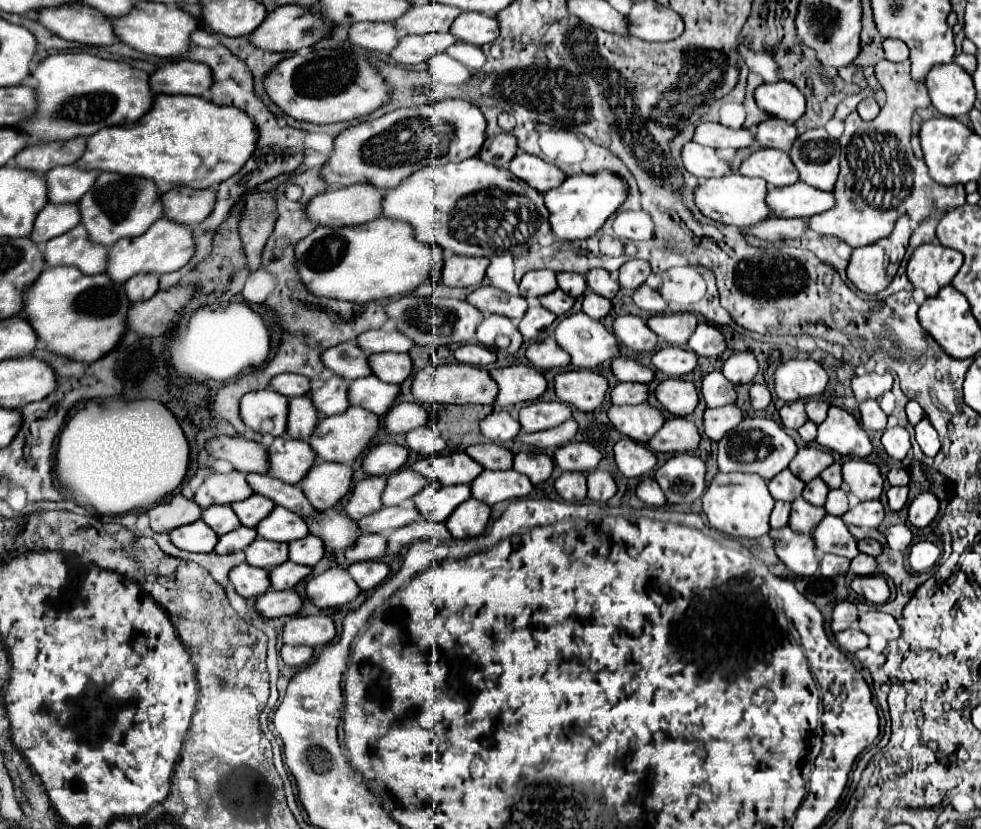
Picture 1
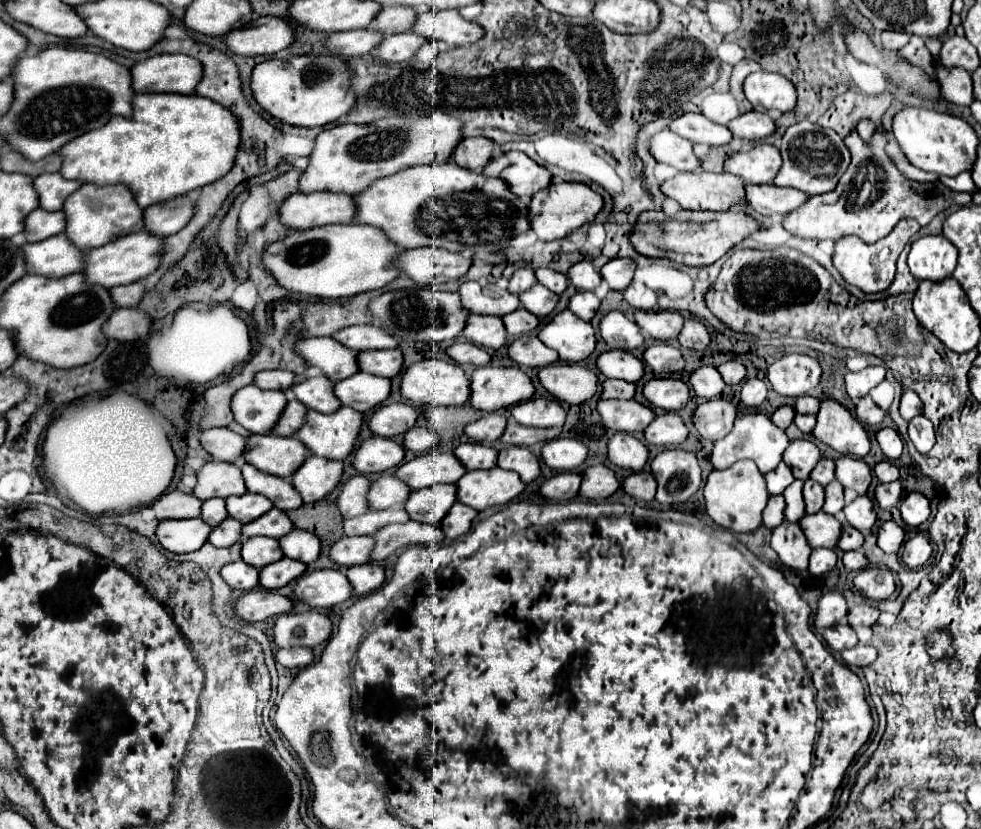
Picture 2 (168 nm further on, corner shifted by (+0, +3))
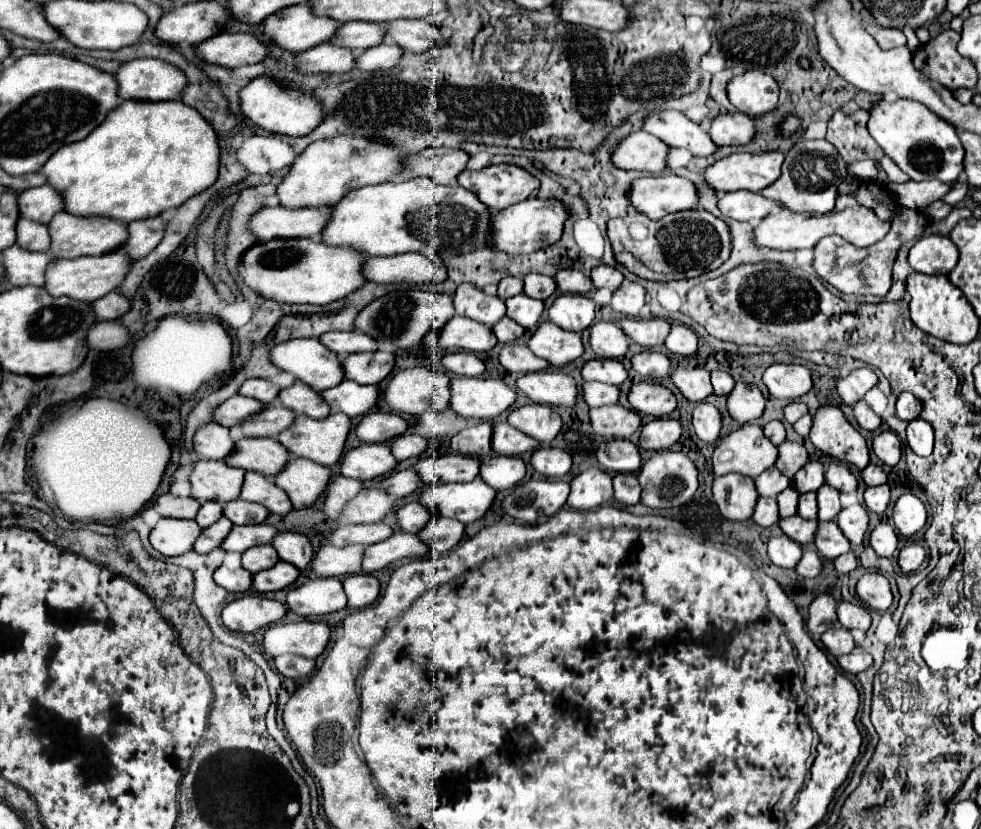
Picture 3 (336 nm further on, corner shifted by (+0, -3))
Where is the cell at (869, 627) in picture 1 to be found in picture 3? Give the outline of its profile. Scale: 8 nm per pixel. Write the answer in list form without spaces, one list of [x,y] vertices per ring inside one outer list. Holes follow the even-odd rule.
[[[839,603],[839,625],[845,629],[863,629],[867,631],[871,625],[871,615],[865,607],[853,603]]]

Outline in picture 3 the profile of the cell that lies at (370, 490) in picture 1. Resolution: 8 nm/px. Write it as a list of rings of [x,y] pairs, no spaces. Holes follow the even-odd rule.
[[[343,475],[335,477],[329,485],[327,497],[325,497],[325,507],[323,511],[331,517],[331,519],[339,519],[343,507],[361,491],[361,483],[357,479],[347,479]]]

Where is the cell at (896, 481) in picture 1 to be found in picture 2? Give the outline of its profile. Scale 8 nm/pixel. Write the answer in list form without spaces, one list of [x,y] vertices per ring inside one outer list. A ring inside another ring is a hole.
[[[889,461],[877,463],[873,471],[875,471],[875,475],[877,475],[877,479],[879,479],[881,483],[891,483],[891,481],[897,481],[897,479],[899,479],[897,467],[895,467],[893,463],[889,463]]]

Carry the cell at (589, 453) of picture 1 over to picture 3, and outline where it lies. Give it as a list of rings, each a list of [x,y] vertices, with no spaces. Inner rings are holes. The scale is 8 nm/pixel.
[[[541,447],[533,453],[531,465],[537,473],[545,477],[563,477],[569,473],[573,459],[567,451],[557,449],[557,447]]]

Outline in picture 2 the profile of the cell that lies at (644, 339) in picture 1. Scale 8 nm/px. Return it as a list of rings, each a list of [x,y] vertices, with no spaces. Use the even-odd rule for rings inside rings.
[[[611,311],[601,319],[599,335],[611,349],[635,351],[645,343],[645,335],[637,323],[625,317],[621,311]]]

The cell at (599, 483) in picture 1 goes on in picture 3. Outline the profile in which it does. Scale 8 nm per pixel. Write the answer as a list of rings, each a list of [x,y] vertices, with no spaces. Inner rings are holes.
[[[591,467],[571,481],[567,505],[571,509],[597,509],[613,499],[613,479],[599,467]]]

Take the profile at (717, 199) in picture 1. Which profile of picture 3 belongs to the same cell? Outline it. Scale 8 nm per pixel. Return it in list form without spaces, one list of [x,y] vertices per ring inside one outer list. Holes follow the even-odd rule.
[[[655,175],[655,177],[641,177],[633,181],[633,187],[629,191],[629,199],[633,203],[633,207],[639,213],[645,213],[649,219],[661,219],[669,213],[677,213],[677,211],[689,211],[695,209],[699,203],[699,193],[695,183],[691,183],[685,177],[679,175]]]

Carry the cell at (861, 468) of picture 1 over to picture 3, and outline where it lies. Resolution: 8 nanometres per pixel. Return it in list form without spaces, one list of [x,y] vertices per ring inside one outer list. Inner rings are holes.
[[[831,463],[825,471],[825,483],[835,487],[841,493],[855,493],[859,487],[857,477],[843,463]]]

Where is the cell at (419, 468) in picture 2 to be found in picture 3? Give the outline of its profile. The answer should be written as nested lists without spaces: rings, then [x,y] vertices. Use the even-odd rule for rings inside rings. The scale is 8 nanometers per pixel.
[[[405,469],[399,473],[393,473],[391,477],[387,477],[381,487],[395,495],[395,497],[407,497],[411,493],[415,493],[419,487],[423,487],[423,479],[419,477],[419,473],[415,469]]]

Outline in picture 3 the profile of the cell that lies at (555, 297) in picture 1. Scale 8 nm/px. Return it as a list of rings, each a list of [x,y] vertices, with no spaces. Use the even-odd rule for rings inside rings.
[[[525,293],[507,299],[505,305],[507,305],[507,317],[511,317],[519,325],[523,325],[525,329],[535,327],[537,321],[539,321],[539,317],[541,317],[541,313],[543,313],[543,309],[545,309],[543,301],[531,299]]]

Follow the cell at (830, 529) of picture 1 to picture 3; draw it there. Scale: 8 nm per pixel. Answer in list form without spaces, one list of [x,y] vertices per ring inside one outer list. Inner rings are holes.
[[[793,515],[791,519],[781,519],[779,527],[783,529],[783,533],[797,541],[799,545],[809,545],[815,541],[815,531],[817,531],[817,519],[815,521],[807,521],[801,519],[799,515]]]

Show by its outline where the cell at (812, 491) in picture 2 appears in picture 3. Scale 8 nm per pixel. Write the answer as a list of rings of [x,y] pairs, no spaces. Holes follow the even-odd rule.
[[[803,493],[799,497],[797,515],[803,519],[817,519],[817,495],[815,493]]]

